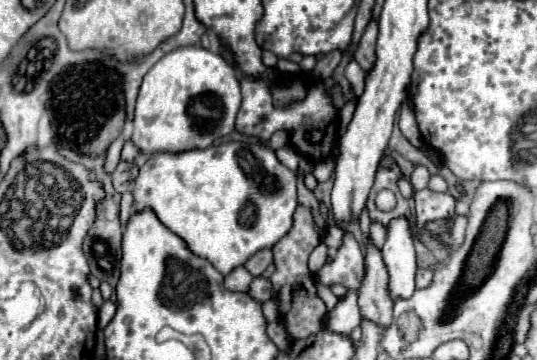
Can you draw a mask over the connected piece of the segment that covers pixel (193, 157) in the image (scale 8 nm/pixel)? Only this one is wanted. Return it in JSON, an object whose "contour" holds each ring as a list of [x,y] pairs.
{"contour":[[[222,142],[220,146],[208,146],[204,150],[184,152],[158,152],[142,168],[134,180],[134,204],[136,210],[152,208],[158,220],[184,238],[188,248],[202,258],[208,258],[222,274],[242,266],[254,252],[272,248],[292,228],[292,214],[298,206],[296,200],[296,174],[288,170],[274,154],[274,150],[260,142]]]}

